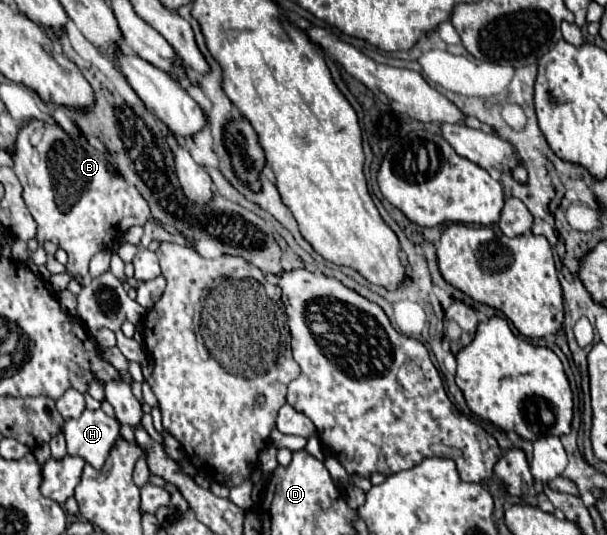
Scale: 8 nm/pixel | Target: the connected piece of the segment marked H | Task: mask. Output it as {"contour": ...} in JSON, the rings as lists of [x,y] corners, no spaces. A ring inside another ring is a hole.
{"contour":[[[86,409],[78,419],[66,421],[64,435],[68,443],[68,455],[82,457],[100,471],[116,439],[120,439],[120,423],[102,409]]]}

